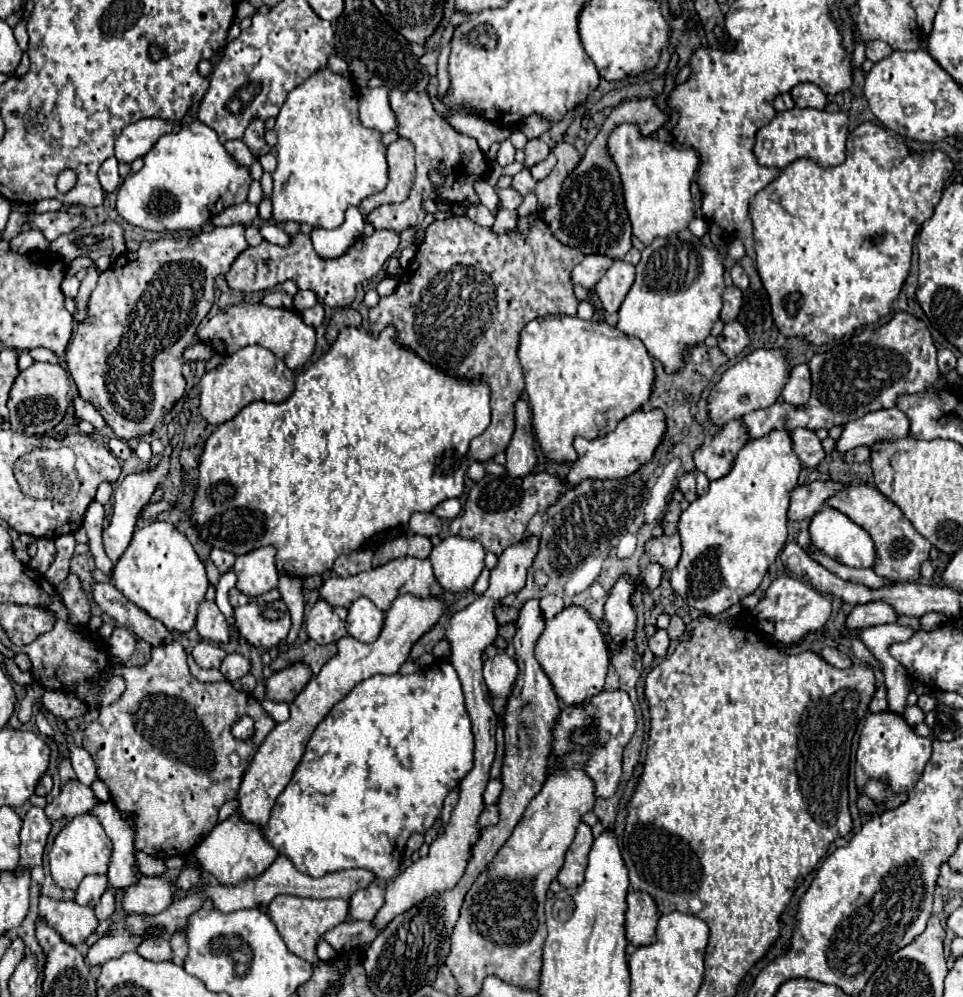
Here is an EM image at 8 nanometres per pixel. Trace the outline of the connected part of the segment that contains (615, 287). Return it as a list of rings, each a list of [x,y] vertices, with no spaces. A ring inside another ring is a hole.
[[[622,259],[614,261],[606,271],[606,275],[594,287],[606,313],[610,315],[618,313],[632,283],[634,283],[634,267]]]

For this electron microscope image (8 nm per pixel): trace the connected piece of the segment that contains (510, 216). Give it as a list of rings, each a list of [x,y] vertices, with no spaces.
[[[502,208],[496,218],[493,226],[491,227],[492,231],[496,234],[504,234],[508,231],[511,231],[516,227],[518,221],[518,215],[516,210],[511,211]]]

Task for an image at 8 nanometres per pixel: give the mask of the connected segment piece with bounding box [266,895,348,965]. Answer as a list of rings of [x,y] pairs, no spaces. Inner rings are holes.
[[[274,897],[266,907],[272,923],[276,925],[278,933],[282,935],[284,943],[288,945],[290,953],[296,953],[298,957],[306,959],[308,963],[316,963],[316,943],[320,937],[334,929],[336,925],[344,923],[348,919],[348,903],[344,899],[302,899],[302,897]]]

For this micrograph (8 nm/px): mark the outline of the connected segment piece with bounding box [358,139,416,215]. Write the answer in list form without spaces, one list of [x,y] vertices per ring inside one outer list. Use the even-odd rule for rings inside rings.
[[[396,139],[386,149],[388,161],[388,185],[384,191],[364,199],[358,209],[362,215],[368,215],[372,209],[386,203],[402,203],[414,183],[414,145],[408,139]]]

